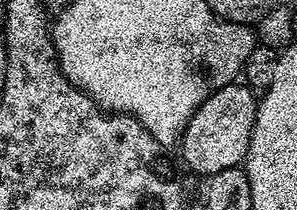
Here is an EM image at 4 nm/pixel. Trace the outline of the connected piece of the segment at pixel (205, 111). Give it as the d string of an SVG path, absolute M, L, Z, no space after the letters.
M233 81L224 87L209 90L202 105L198 105L194 117L190 117L186 125L178 148L185 165L196 175L211 177L222 173L222 169L241 166L248 158L258 95L240 82Z

